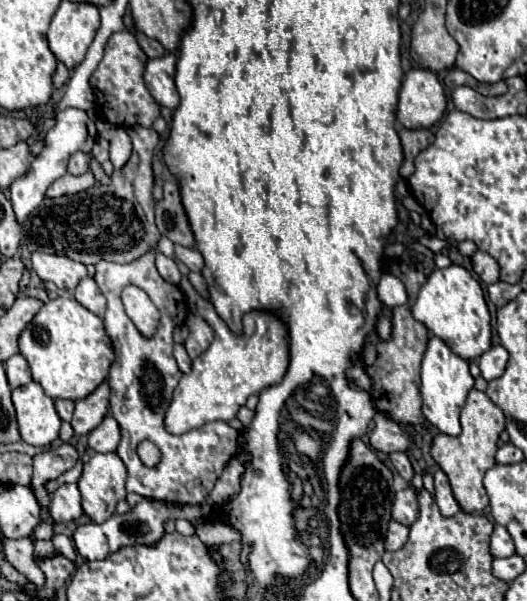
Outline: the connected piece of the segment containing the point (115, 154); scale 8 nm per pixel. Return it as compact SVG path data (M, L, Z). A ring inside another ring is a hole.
M101 118L97 120L97 130L99 130L99 136L103 136L111 142L111 158L109 160L113 164L113 170L123 168L132 152L131 138L127 136L127 132L123 128L107 124Z

